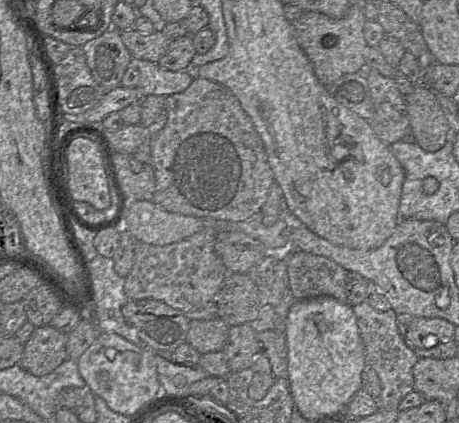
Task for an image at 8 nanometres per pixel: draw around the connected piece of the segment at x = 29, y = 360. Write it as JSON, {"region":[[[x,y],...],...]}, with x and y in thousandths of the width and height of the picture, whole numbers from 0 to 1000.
{"region":[[[109,768],[78,775],[52,816],[41,863],[78,891],[105,887],[148,849],[146,797]]]}

